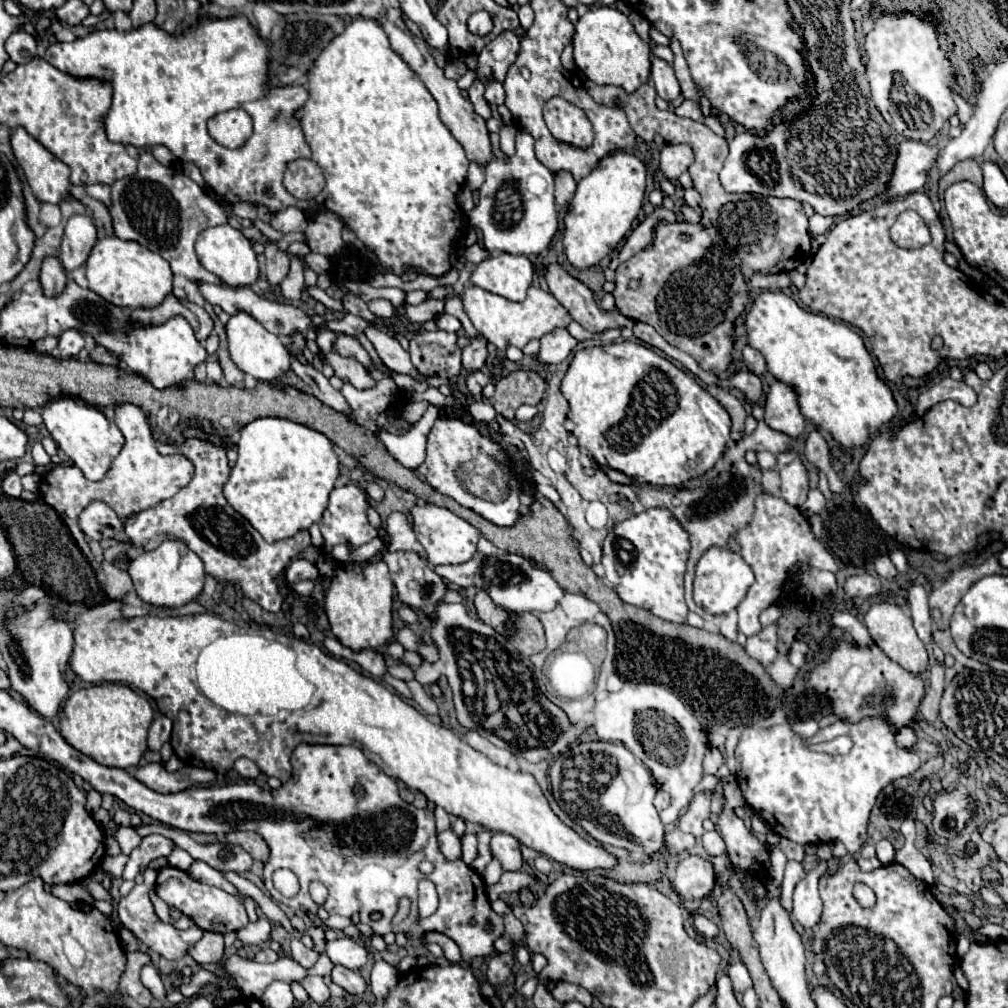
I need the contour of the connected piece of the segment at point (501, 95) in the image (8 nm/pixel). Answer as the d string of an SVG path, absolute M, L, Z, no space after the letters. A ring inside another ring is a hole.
M493 80L489 86L487 86L487 90L485 90L485 98L487 98L487 102L489 104L503 104L505 102L505 90L503 90L503 84L501 82L497 82L497 80Z

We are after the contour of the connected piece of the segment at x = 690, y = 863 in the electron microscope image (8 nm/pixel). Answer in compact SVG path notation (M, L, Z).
M685 856L675 868L673 888L683 900L701 900L715 888L715 868L701 856Z

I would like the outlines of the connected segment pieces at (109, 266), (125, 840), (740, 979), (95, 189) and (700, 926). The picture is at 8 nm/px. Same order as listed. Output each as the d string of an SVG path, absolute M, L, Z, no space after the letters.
M117 236L97 240L85 264L85 276L93 292L101 294L107 302L113 302L115 306L127 306L131 310L141 306L159 306L163 298L171 292L173 282L169 262L165 262L159 254L153 254L147 246L141 246L133 240L121 240Z
M121 826L121 830L117 830L117 834L115 834L115 840L119 842L123 854L131 854L131 850L133 850L135 846L139 846L141 836L139 836L131 826L129 826L129 828L123 828L123 826Z
M733 962L727 966L727 976L733 982L733 990L735 994L743 994L747 988L751 988L751 976L745 968L743 962Z
M93 184L87 188L87 194L93 196L95 200L103 202L105 206L111 206L111 188L105 184Z
M695 914L693 924L695 924L695 930L697 930L701 936L705 936L705 938L713 938L713 940L715 940L715 938L719 936L719 928L717 928L717 924L711 922L709 918L701 916L701 914Z

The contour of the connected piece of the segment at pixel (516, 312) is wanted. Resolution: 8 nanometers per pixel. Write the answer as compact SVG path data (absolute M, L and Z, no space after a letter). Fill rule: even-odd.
M469 286L463 292L463 306L467 316L471 318L473 326L491 342L497 346L499 352L505 352L509 344L523 348L529 340L539 340L541 336L553 332L555 328L567 328L571 322L569 312L553 298L553 294L543 292L541 288L531 286L529 294L523 302L511 302L503 296L489 294L487 290L481 290L477 286Z

